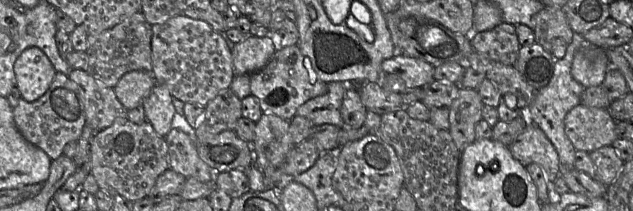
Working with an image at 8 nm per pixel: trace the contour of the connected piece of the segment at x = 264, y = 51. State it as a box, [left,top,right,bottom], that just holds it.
[233,36,277,75]

